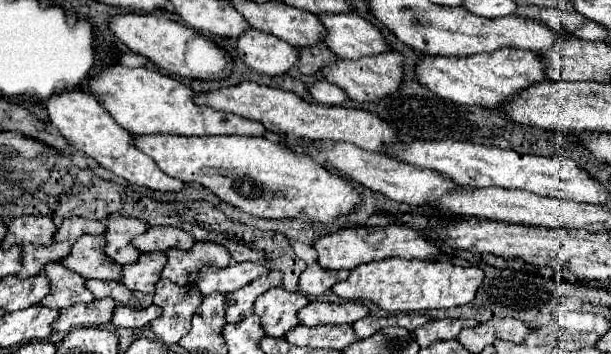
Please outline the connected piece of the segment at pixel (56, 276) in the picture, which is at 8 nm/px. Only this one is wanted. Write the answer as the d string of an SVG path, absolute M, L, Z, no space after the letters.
M60 262L46 264L46 276L50 278L52 292L40 302L48 308L68 308L78 302L92 302L94 296L86 288L86 278L78 276L76 272L70 272Z

